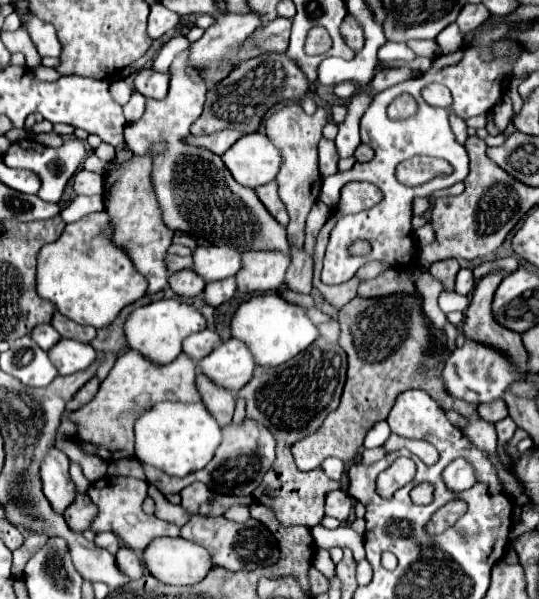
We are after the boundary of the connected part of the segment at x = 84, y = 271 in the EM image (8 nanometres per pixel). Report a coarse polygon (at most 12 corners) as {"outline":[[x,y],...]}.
{"outline":[[106,211],[38,255],[38,295],[96,329],[144,297]]}

